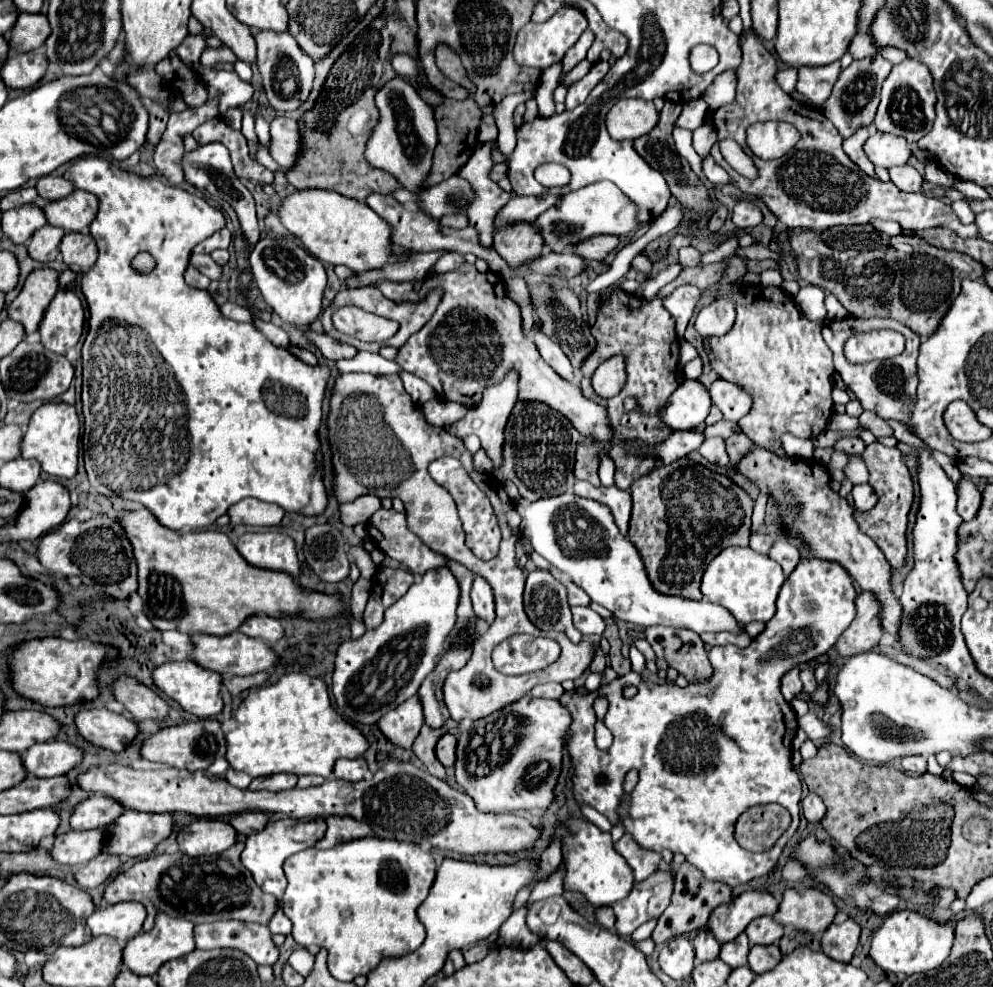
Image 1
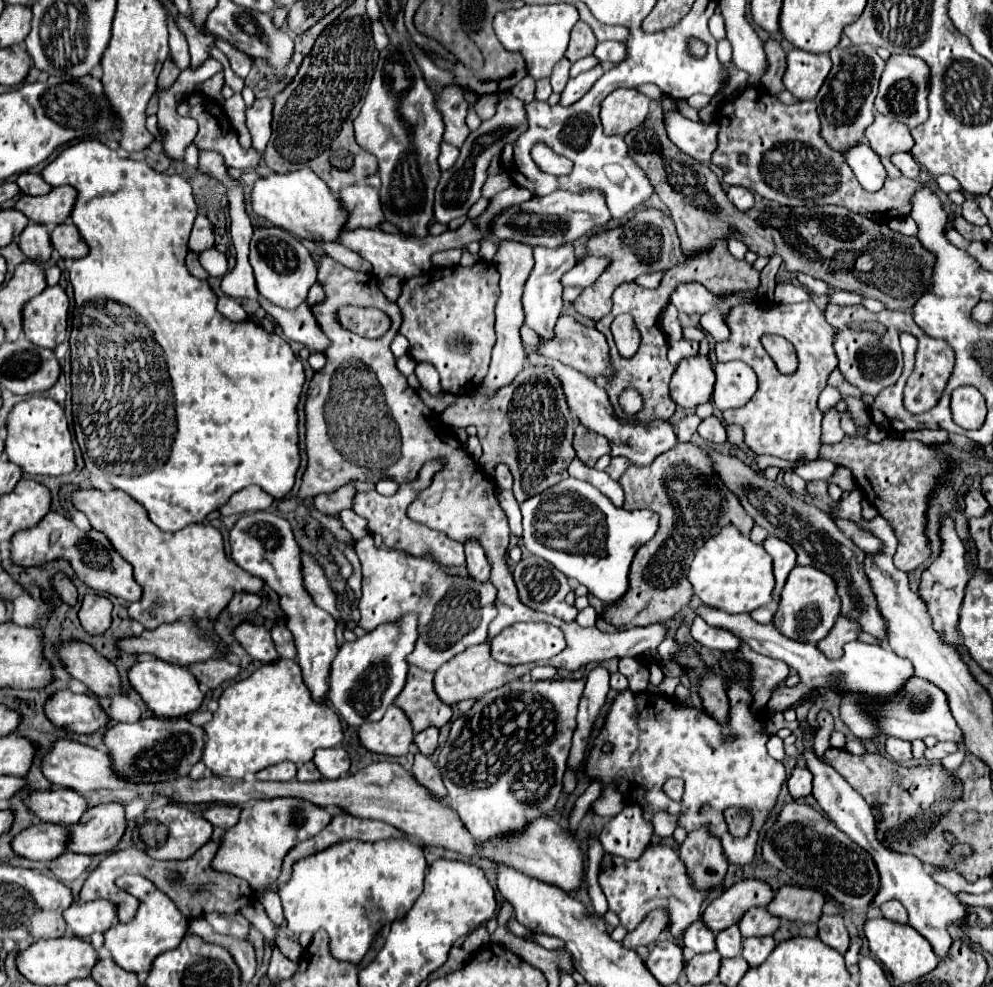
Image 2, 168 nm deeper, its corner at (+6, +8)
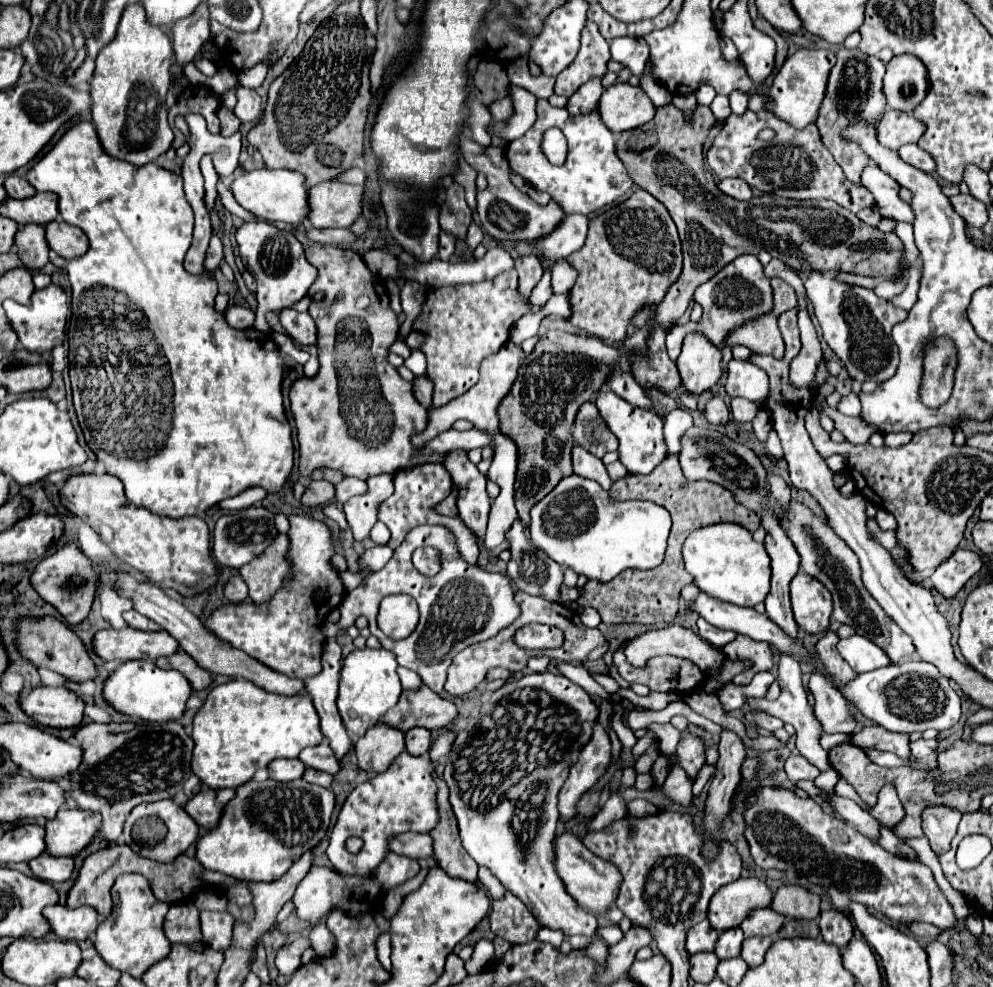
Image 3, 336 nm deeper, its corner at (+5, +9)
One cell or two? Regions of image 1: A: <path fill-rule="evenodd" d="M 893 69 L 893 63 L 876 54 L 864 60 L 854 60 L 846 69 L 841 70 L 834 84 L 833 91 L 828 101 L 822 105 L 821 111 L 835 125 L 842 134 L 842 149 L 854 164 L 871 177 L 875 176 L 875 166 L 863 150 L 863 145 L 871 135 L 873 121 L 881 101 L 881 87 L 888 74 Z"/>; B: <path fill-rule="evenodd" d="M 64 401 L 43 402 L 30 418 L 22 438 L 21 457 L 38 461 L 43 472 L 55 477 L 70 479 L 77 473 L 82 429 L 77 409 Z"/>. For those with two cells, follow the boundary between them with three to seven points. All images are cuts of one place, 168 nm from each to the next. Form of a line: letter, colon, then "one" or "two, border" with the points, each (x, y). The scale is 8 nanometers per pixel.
A: two, border (871, 127), (863, 125), (849, 136), (843, 138)
B: one

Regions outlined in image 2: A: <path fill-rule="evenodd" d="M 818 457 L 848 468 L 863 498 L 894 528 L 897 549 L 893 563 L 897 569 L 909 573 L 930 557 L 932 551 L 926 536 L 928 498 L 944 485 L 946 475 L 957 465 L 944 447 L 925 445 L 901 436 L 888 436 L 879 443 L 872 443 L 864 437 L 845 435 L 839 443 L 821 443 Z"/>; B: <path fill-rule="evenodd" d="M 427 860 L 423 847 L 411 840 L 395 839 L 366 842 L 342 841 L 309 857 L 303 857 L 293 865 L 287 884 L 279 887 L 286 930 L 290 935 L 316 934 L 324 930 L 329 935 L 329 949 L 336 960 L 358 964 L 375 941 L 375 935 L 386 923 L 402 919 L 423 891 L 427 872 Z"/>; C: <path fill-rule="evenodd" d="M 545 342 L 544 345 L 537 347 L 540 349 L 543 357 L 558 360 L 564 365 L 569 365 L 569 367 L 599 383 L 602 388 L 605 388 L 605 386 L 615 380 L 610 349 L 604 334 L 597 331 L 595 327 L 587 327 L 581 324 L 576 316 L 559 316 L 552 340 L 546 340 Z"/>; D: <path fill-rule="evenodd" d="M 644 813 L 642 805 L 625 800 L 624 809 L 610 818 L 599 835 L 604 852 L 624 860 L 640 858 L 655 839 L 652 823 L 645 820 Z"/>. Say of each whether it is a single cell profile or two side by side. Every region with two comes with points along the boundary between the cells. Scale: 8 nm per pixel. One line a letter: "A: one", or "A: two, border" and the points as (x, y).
A: one
B: one
C: one
D: one

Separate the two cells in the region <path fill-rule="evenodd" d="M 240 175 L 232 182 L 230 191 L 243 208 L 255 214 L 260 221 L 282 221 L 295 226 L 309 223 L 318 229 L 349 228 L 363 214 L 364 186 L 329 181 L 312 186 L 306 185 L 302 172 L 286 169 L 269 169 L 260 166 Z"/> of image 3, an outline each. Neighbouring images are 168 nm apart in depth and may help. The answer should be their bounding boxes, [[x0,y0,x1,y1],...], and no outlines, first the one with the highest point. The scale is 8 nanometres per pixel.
[[230,166,309,226],[309,181,364,228]]

